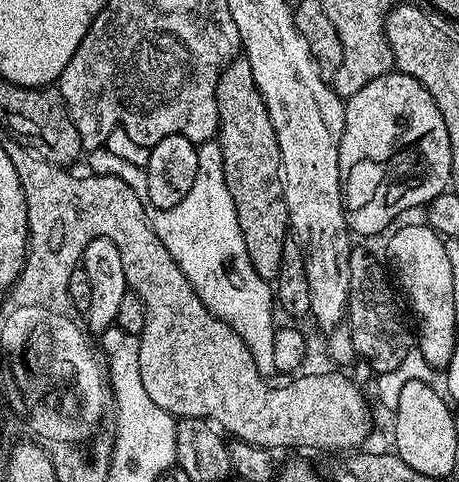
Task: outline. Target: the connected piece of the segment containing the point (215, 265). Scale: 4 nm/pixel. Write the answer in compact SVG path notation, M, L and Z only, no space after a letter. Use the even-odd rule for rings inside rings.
M205 141L197 146L196 152L198 177L194 177L190 193L186 193L186 197L177 207L168 209L168 215L156 215L156 223L152 228L209 311L213 312L221 323L232 327L234 333L247 345L257 365L271 365L274 351L260 349L258 331L252 331L254 337L252 341L247 341L248 279L257 279L259 274L246 253L246 241L242 241L242 229L238 225L234 197L230 197L230 189L226 189L222 149L219 142ZM212 291L220 291L219 301L213 301Z

